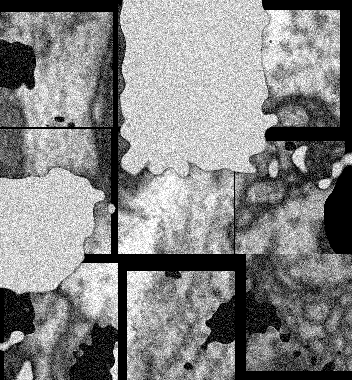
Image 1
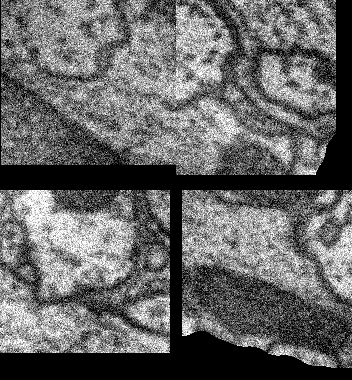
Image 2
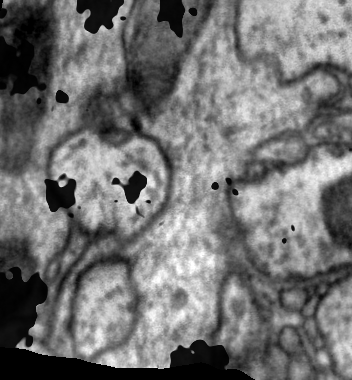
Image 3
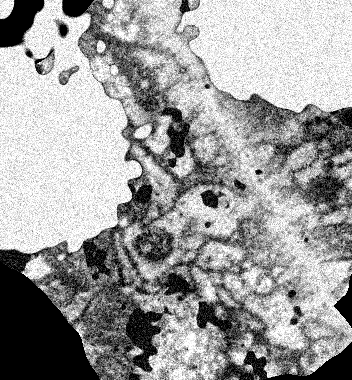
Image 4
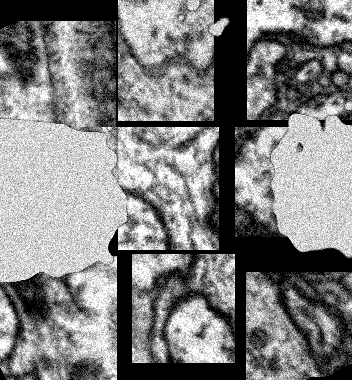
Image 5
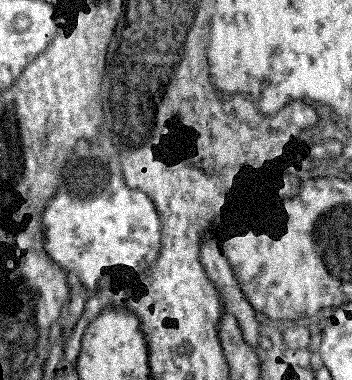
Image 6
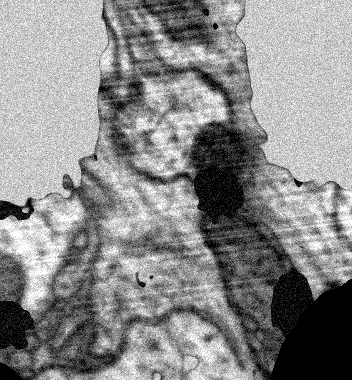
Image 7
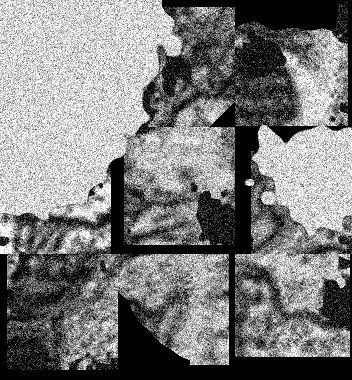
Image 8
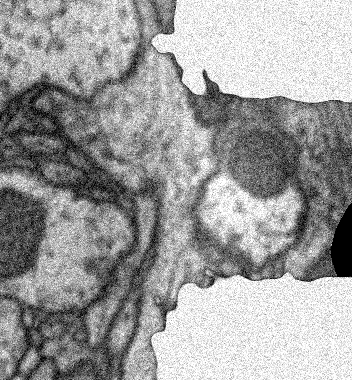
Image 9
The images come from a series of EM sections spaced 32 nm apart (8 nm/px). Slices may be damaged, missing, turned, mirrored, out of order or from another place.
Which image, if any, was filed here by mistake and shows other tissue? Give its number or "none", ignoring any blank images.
4

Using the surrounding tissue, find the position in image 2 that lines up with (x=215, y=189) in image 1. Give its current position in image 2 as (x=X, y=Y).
(x=1, y=299)

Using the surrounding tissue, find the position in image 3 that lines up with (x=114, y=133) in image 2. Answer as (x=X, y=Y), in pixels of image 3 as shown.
(x=189, y=87)

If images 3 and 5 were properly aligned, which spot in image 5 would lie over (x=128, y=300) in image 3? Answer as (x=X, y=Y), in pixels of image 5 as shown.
(x=220, y=329)

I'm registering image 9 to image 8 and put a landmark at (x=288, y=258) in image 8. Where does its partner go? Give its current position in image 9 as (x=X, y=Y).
(x=49, y=58)

